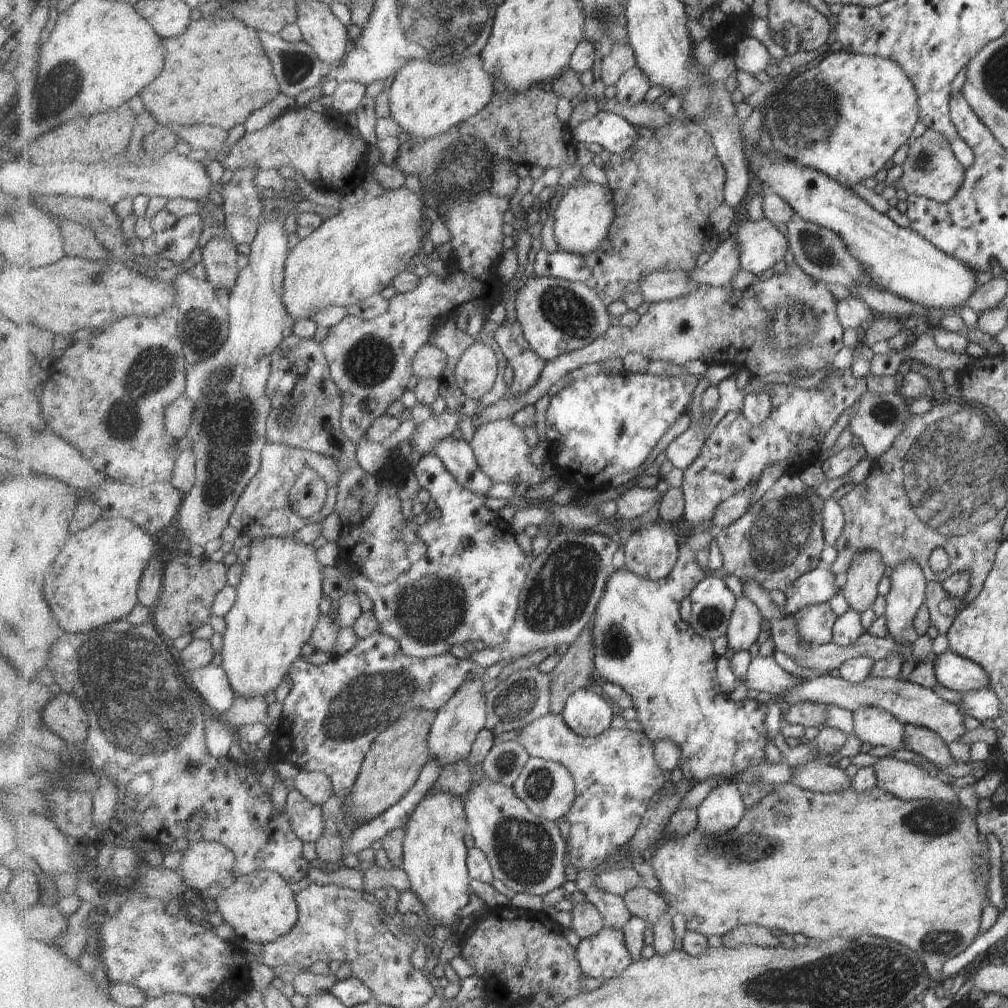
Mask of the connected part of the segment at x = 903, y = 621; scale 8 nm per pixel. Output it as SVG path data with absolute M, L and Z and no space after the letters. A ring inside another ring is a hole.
M911 559L899 561L889 577L890 587L885 598L888 636L895 642L912 643L917 634L912 627L913 615L924 603L926 580L916 562Z

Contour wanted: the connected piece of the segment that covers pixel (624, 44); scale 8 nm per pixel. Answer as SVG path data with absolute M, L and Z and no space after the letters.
M617 41L612 45L611 52L602 58L601 79L605 86L617 86L623 74L637 64L634 48L627 41Z

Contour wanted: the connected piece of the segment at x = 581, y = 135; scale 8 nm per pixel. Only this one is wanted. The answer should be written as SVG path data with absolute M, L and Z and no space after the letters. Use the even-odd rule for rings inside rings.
M600 110L587 122L572 129L577 142L591 144L596 142L606 148L616 158L634 145L639 131L628 120L611 111Z

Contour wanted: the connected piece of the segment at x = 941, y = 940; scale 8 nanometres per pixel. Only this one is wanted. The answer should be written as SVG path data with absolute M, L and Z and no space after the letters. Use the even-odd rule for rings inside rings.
M783 783L757 807L747 809L743 820L733 830L715 838L708 837L697 828L683 838L661 842L647 861L652 866L661 889L666 892L669 906L683 915L687 929L706 936L716 934L720 937L741 925L759 925L789 934L805 934L815 940L829 940L833 936L855 938L859 934L881 936L913 950L924 964L932 983L935 983L942 979L939 974L941 964L963 952L978 935L981 910L988 903L985 897L989 880L987 850L985 836L976 829L974 818L965 807L957 803L947 804L935 799L904 801L891 796L877 785L865 792L847 789L838 793L821 794L798 787L795 783Z

